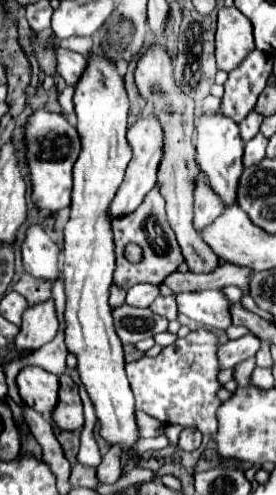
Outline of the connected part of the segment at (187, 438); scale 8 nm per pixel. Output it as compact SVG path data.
M188 426L188 428L182 430L180 440L178 440L178 446L180 446L182 450L196 450L196 448L200 446L200 442L202 442L200 430L194 430L194 428Z

